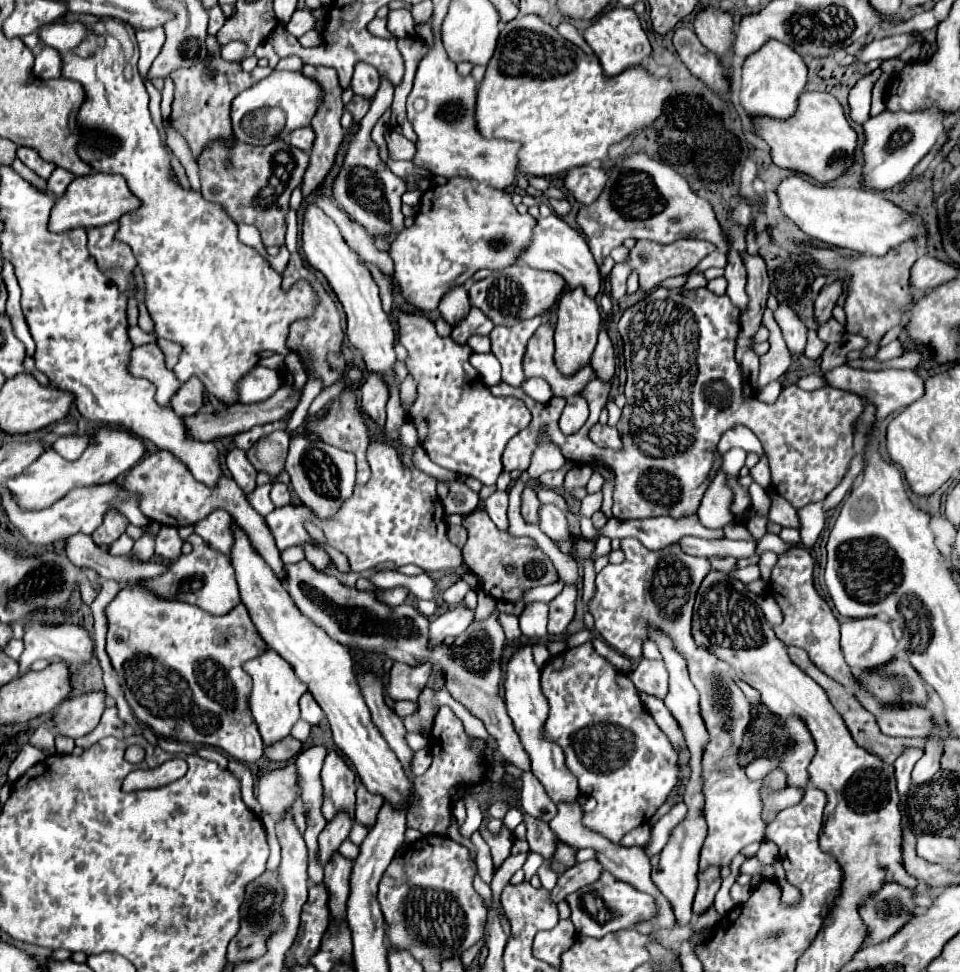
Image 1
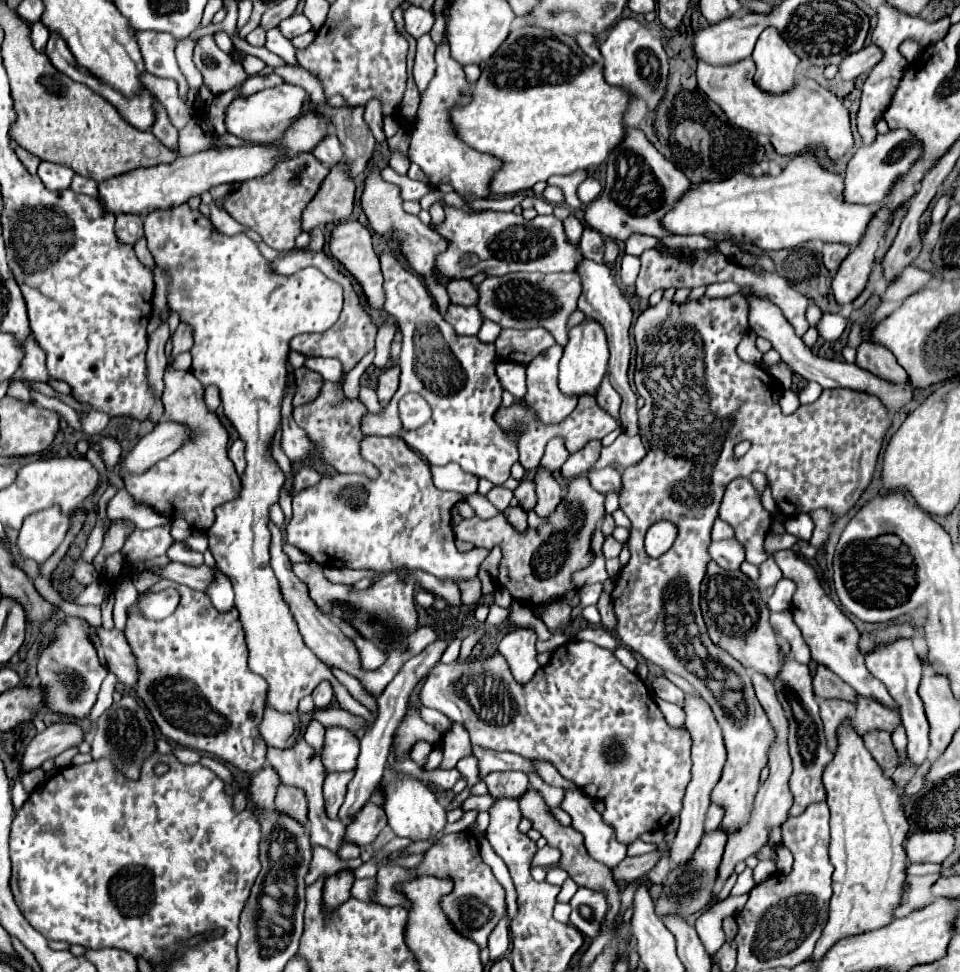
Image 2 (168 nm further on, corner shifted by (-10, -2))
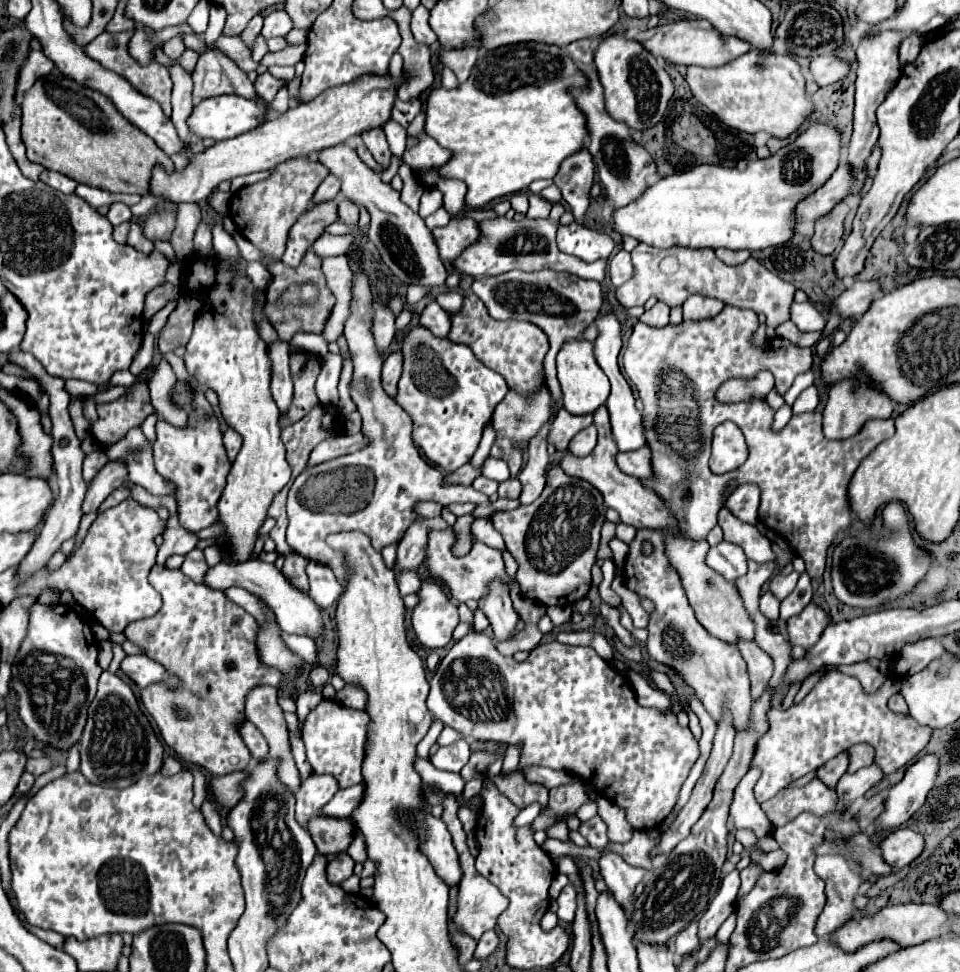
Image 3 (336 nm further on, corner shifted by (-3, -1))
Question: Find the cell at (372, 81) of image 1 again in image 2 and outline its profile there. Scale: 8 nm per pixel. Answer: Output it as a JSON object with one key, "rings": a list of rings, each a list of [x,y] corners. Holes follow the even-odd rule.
{"rings":[[[372,99],[368,105],[366,105],[366,111],[364,111],[364,121],[368,123],[376,143],[384,143],[386,141],[386,135],[382,131],[382,107],[376,99]]]}

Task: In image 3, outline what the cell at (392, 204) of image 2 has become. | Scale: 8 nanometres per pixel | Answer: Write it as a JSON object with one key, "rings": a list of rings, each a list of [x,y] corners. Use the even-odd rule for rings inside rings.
{"rings":[[[451,220],[447,226],[435,228],[431,234],[435,238],[439,256],[443,260],[453,260],[477,240],[479,228],[475,220]]]}

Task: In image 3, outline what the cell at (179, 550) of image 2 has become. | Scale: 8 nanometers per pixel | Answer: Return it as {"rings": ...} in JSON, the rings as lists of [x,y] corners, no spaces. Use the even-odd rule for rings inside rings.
{"rings":[[[193,548],[193,550],[185,556],[185,560],[183,560],[183,564],[181,564],[181,572],[187,574],[193,582],[201,582],[205,570],[207,570],[207,564],[205,564],[203,552],[197,550],[197,548]]]}

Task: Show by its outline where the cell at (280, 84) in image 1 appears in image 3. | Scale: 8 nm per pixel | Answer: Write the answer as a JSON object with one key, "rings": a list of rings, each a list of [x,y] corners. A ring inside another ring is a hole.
{"rings":[[[215,96],[215,98],[207,98],[205,102],[201,102],[199,106],[193,108],[193,114],[189,118],[189,128],[201,136],[201,138],[213,138],[213,140],[229,140],[233,136],[245,134],[249,130],[253,130],[255,126],[263,124],[263,116],[267,112],[269,104],[261,106],[259,100],[249,100],[249,98],[241,98],[241,96]]]}

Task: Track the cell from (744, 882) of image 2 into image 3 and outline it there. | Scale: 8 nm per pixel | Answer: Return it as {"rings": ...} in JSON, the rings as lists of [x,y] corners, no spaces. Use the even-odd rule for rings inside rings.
{"rings":[[[739,870],[729,872],[723,882],[721,888],[717,892],[717,896],[711,900],[709,908],[705,910],[705,914],[699,920],[699,938],[701,942],[705,938],[715,936],[715,932],[719,930],[719,926],[727,920],[727,916],[735,910],[735,902],[737,902],[737,894],[741,888],[741,878],[739,878]]]}

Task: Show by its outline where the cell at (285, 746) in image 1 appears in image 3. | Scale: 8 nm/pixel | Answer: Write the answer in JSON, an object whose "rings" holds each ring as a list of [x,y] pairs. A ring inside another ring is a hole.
{"rings":[[[259,686],[259,688],[253,688],[247,696],[247,706],[245,706],[245,716],[249,722],[253,722],[257,726],[257,730],[265,736],[267,744],[269,744],[269,756],[271,758],[277,758],[279,760],[279,766],[277,766],[277,778],[289,786],[289,790],[293,790],[293,794],[299,790],[301,786],[301,776],[299,776],[299,770],[295,766],[295,760],[293,760],[293,754],[291,754],[291,742],[289,732],[287,732],[287,722],[285,722],[285,716],[283,716],[283,710],[277,702],[277,688],[273,686]]]}

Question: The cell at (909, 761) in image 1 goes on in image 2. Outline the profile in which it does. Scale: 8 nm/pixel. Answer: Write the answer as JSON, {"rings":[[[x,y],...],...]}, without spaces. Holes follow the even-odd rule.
{"rings":[[[912,641],[894,643],[892,647],[884,647],[884,651],[872,651],[872,655],[866,655],[866,667],[868,671],[872,671],[874,677],[878,677],[888,687],[888,693],[892,695],[900,711],[900,719],[908,735],[908,759],[914,761],[916,765],[924,763],[930,749],[930,739],[928,739],[928,719],[924,715],[924,705],[916,695],[916,687],[920,685],[922,677],[922,663],[912,647]]]}

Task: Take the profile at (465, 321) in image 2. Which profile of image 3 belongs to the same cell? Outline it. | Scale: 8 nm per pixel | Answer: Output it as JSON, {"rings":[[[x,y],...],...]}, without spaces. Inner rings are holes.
{"rings":[[[431,302],[431,304],[421,312],[419,324],[425,326],[425,328],[429,328],[435,336],[447,338],[447,336],[449,336],[449,330],[451,330],[451,316],[449,316],[437,302]]]}

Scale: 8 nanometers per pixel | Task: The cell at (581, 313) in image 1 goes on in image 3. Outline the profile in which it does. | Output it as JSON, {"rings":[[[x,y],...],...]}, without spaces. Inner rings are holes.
{"rings":[[[577,338],[565,342],[557,354],[557,378],[563,392],[563,408],[571,414],[593,414],[599,406],[605,404],[609,396],[609,380],[597,366],[593,350],[593,342]]]}

